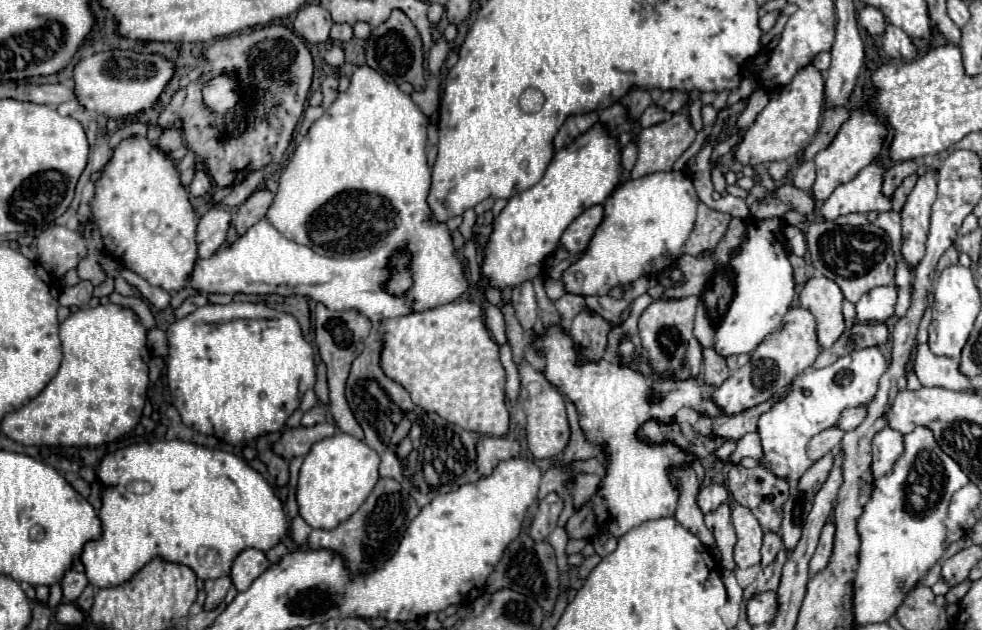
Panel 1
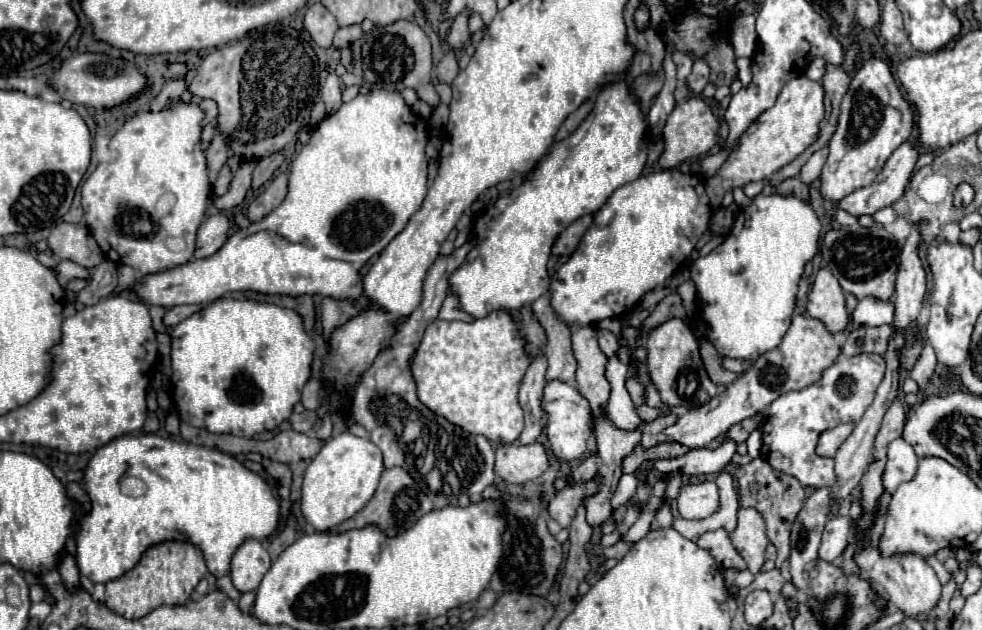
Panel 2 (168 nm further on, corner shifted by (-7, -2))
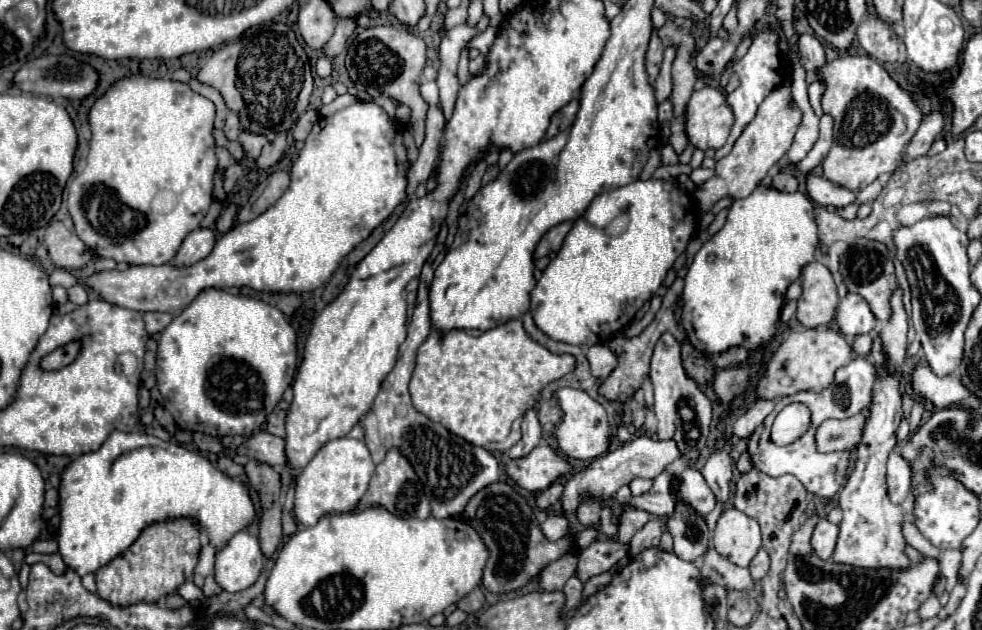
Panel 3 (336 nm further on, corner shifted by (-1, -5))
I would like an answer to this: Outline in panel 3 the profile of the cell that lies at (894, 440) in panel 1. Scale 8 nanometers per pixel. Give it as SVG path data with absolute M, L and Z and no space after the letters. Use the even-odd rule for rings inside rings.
M897 451L889 453L887 487L891 501L895 501L897 505L903 503L911 491L911 465Z

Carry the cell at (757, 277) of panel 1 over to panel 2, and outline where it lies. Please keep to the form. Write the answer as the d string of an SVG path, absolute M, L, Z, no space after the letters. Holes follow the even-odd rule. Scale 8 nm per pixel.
M759 192L749 206L745 206L725 236L725 240L713 248L707 256L699 256L691 268L698 298L700 317L707 325L707 338L713 342L719 354L729 358L757 360L763 352L773 350L791 326L791 316L795 308L795 294L803 268L815 258L819 250L821 222L807 200L795 196L781 196L771 192L765 196Z

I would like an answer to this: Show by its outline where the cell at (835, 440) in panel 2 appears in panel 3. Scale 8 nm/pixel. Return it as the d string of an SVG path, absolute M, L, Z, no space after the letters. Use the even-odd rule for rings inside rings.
M865 411L859 415L853 415L849 419L829 419L823 421L817 429L815 441L817 441L817 451L819 453L833 453L833 451L851 451L861 439L865 425Z

